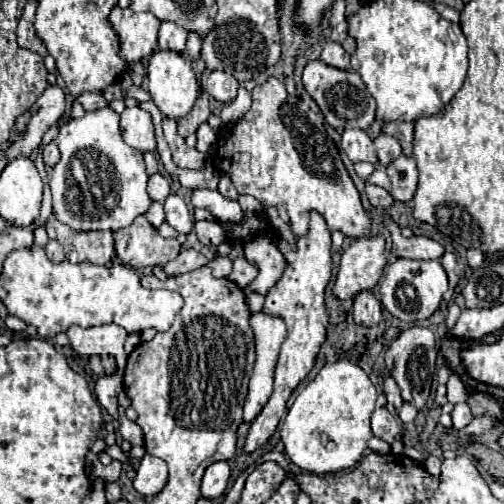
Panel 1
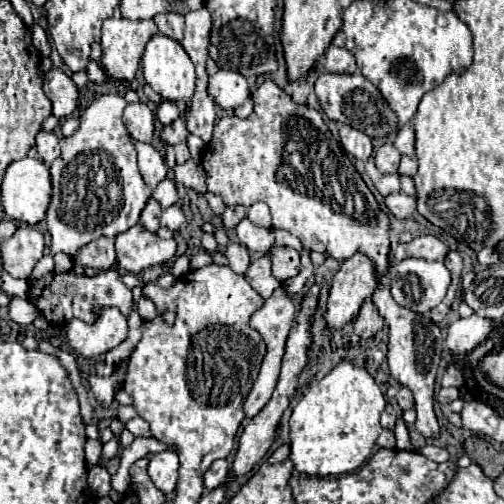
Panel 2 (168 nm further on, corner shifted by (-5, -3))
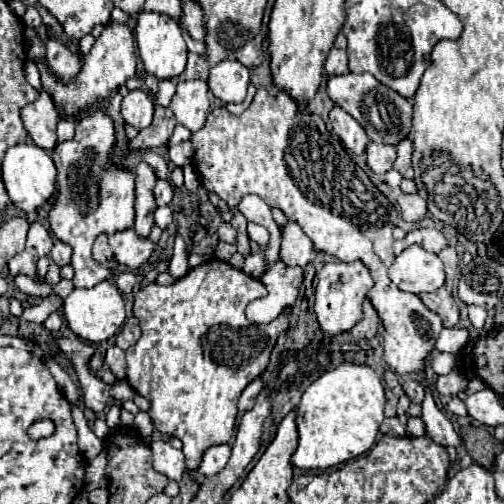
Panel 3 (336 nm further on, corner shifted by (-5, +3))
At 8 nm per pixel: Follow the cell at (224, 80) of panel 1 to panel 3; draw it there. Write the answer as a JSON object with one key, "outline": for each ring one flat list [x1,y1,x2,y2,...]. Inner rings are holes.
{"outline":[[222,60,210,68,208,86,210,92,224,104,242,102,250,84,250,70,236,60]]}

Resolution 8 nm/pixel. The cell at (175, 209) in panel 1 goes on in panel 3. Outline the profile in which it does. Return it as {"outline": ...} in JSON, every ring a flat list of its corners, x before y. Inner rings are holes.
{"outline":[[168,206,156,208,156,212,154,212,154,222,156,222,162,230,166,230,166,228,172,224,172,210,170,210]]}

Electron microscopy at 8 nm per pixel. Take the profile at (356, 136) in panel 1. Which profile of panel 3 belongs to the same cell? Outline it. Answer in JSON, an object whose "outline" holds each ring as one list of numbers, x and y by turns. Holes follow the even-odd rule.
{"outline":[[334,106,330,112,330,122,334,132,340,136,344,148,352,154,364,154,366,146,368,146,368,136,364,132,364,128,342,108]]}

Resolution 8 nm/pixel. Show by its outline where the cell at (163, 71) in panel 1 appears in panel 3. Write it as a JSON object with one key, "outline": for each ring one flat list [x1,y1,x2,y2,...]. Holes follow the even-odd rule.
{"outline":[[140,12,134,32,136,32,138,54,148,74,156,76,158,80,172,80,184,72,188,50,186,50,186,42,182,38,178,22,170,20,170,16,162,16,154,12]]}

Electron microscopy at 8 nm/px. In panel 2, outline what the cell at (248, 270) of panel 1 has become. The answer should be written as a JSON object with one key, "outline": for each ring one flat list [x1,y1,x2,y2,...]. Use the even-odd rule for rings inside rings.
{"outline":[[228,244,226,246,226,258,230,262,230,268,238,274,244,274,246,268,250,266,250,256,248,256,248,250,242,246,242,244]]}

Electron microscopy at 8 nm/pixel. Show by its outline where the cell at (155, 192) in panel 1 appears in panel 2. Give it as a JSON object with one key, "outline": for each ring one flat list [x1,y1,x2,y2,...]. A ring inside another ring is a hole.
{"outline":[[162,180,158,186,156,186,156,190,154,190,154,194,152,194,156,200,158,200,158,204,162,206,162,208,168,208,168,206,172,206,172,204,176,204,178,202,178,196,176,196,176,186,174,186,174,182,172,180]]}

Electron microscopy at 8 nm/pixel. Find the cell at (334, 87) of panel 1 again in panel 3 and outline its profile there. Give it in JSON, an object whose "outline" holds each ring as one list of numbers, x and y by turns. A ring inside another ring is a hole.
{"outline":[[362,72,362,74,342,74,342,76,330,76,326,84,328,98,346,110,362,128,366,130,368,138,372,142,382,142,382,144,398,144,410,134,412,128,412,104,402,98,398,92,390,90,388,86,380,84,372,74]]}

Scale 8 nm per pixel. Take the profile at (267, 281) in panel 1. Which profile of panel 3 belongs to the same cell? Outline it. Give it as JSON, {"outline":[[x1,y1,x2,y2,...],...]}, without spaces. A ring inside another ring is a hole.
{"outline":[[288,222,282,230,282,244,280,244,280,260,286,266,306,266,316,258,316,250,310,238,298,228,298,224]]}

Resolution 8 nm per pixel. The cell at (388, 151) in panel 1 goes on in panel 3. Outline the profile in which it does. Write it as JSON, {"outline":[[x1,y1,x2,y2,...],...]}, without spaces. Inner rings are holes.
{"outline":[[370,142,366,148,366,162,374,174,384,174,392,168,396,160,396,146]]}

